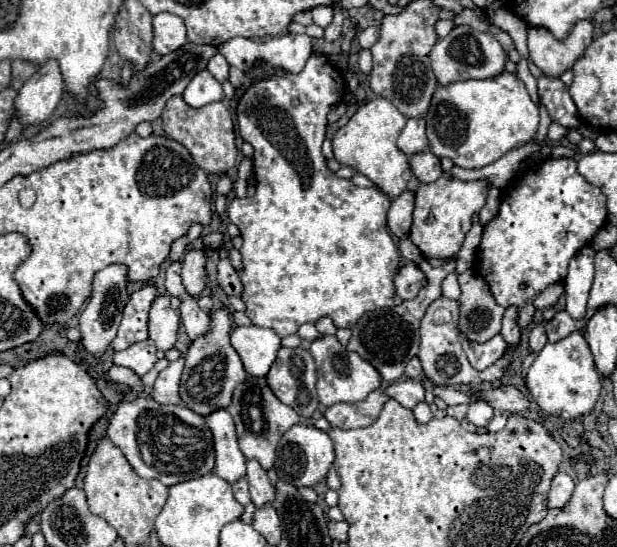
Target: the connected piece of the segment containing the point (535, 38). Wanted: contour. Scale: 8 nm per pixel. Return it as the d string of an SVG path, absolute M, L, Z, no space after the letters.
M587 19L575 23L571 33L565 39L555 39L545 27L527 27L529 37L529 57L545 75L561 75L565 69L571 69L575 59L593 41L593 25Z

